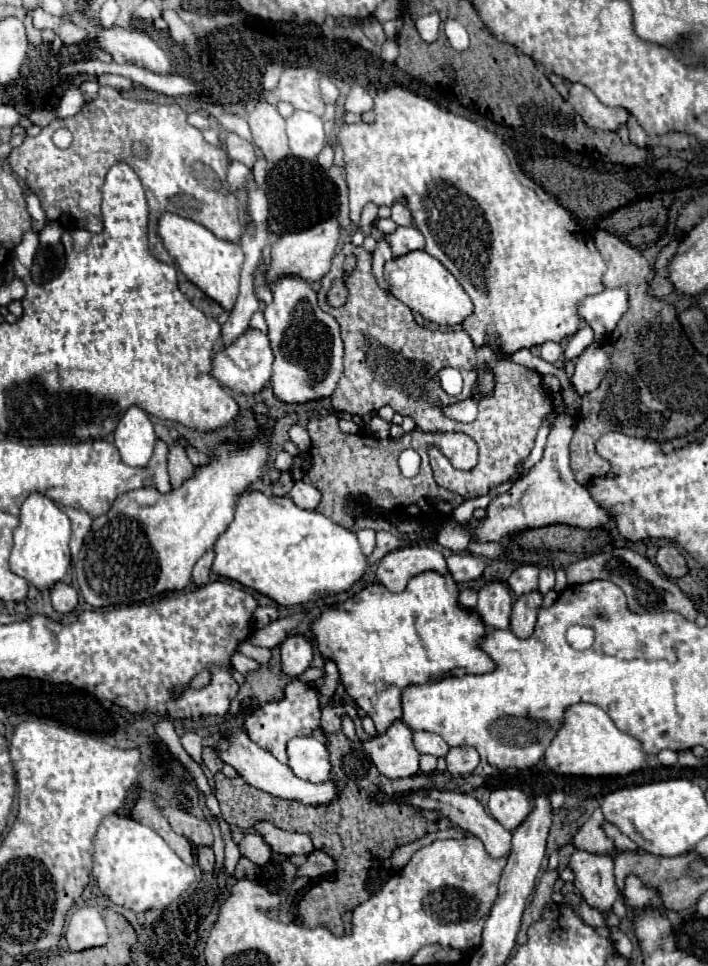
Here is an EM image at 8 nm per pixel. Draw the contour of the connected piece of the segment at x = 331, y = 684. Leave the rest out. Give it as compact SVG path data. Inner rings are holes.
M328 660L324 664L324 674L322 678L318 678L312 686L318 694L318 702L320 706L326 706L330 702L330 698L334 696L336 688L338 688L338 670L336 670L336 664L332 660Z

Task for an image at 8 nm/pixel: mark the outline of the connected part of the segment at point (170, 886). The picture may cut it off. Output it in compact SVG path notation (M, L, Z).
M106 816L94 840L92 874L100 890L114 904L134 912L158 910L178 900L190 884L198 884L201 880L196 876L195 866L184 864L152 828L138 824L128 816Z

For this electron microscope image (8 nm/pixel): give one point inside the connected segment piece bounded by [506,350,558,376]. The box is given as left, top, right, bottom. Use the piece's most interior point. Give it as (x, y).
(525, 357)

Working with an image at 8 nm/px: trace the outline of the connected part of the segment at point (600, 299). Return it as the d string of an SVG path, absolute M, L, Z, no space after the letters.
M606 288L596 296L584 298L584 304L580 304L580 316L592 326L598 342L604 342L612 334L626 310L628 292L624 288Z

